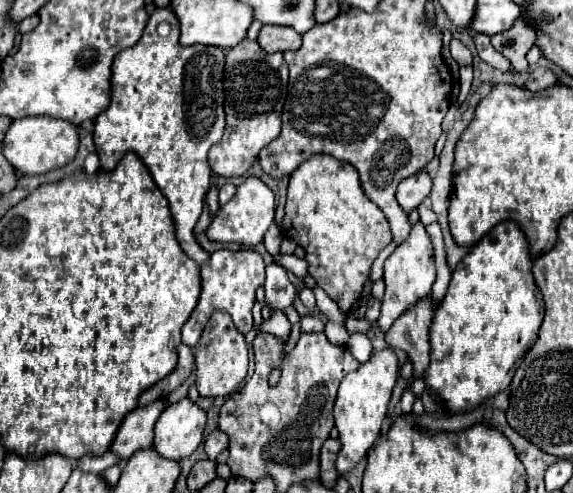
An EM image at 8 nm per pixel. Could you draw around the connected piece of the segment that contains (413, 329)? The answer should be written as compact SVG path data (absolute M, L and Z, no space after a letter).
M426 296L418 306L410 306L398 322L386 332L386 342L392 348L402 348L414 366L414 376L422 376L428 368L428 352L430 352L430 324L434 318L434 300Z

